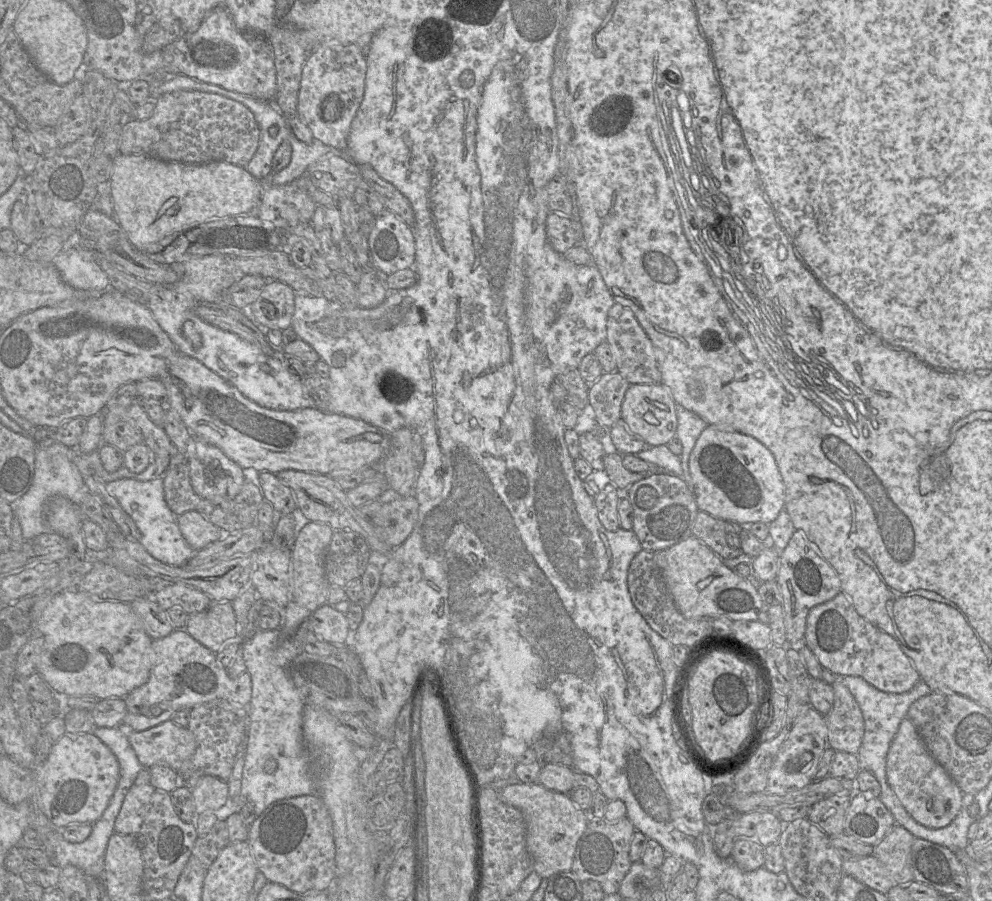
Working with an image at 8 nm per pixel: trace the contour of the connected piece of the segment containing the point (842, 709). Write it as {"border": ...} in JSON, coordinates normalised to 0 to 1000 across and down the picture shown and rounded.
{"border":[[[849,751],[839,759],[841,779],[837,790],[831,795],[834,806],[835,828],[841,834],[864,837],[871,817],[871,798],[868,787],[856,765],[848,757]]]}

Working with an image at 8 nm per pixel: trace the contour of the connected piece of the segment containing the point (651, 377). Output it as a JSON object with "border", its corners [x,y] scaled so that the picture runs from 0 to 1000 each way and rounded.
{"border":[[[620,335],[613,345],[611,368],[621,412],[635,427],[667,426],[668,390],[657,381],[635,343]]]}

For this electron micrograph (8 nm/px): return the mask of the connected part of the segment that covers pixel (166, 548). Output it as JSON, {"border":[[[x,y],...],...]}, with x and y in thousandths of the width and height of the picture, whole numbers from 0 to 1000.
{"border":[[[164,528],[150,534],[124,531],[109,535],[106,541],[133,575],[141,592],[140,602],[156,620],[169,627],[183,628],[197,615],[198,612],[189,604],[180,587],[180,573],[171,566],[166,556]]]}

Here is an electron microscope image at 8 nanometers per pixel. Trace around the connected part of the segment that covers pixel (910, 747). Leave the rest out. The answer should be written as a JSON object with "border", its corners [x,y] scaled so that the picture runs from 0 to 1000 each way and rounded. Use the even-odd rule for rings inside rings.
{"border":[[[911,797],[896,829],[893,845],[895,869],[913,900],[934,919],[956,917],[970,896],[972,880],[934,831],[918,799]]]}

